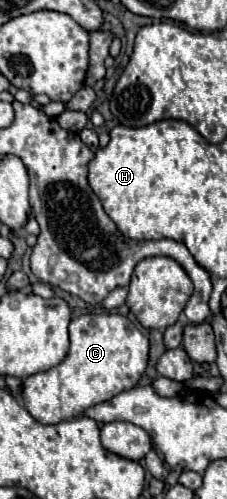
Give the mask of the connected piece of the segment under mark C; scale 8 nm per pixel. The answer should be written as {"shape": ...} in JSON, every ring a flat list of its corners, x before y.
{"shape":[[84,314,70,322,70,352,58,366,24,380,24,406,42,424,80,416,86,408,134,388,146,372,148,338,122,314]]}

